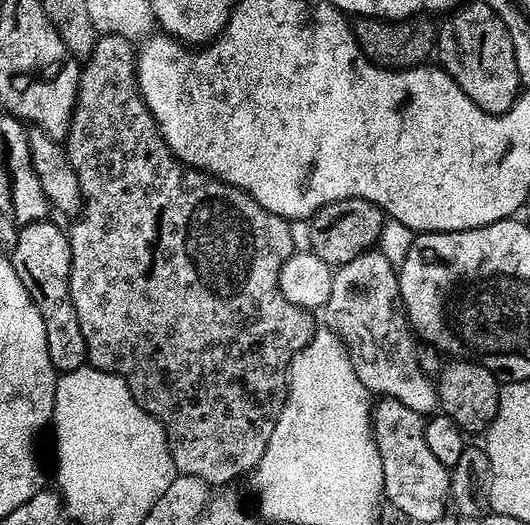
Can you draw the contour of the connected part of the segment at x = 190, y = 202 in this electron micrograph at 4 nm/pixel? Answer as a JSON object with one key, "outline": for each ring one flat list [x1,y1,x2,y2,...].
{"outline":[[99,35,92,54,81,65,74,113,70,115,70,129,66,132,64,147,66,157,72,162,72,170,76,170,82,191,81,213,71,223,75,224,68,228,70,297,80,322,80,334,84,334,89,367,121,376,135,402,149,416,156,418,156,422,160,422,170,447,175,473,200,478,207,486,226,486,229,480,245,472,253,473,264,458,264,450,268,450,268,438,272,438,272,430,276,430,278,415,282,413,292,358,310,344,316,331,315,313,288,302,288,298,280,294,278,271,295,251,291,221,272,214,233,184,225,184,209,172,183,164,171,152,169,146,162,141,158,124,138,88,135,45,123,36]]}

